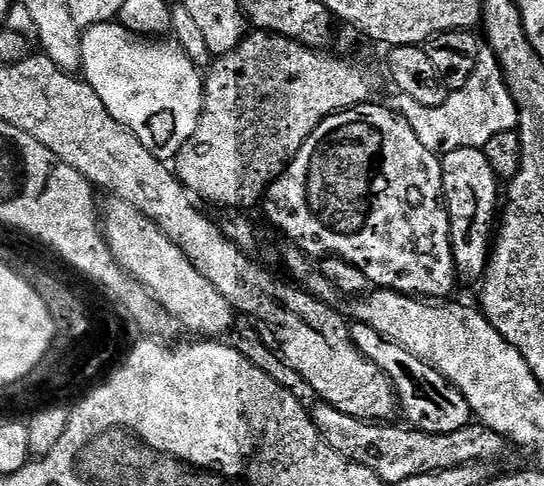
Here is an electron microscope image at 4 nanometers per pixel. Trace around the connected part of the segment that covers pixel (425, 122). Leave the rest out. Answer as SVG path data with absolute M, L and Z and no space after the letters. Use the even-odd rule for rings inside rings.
M481 48L478 52L478 64L474 68L474 76L462 84L462 88L451 91L446 100L437 106L423 106L414 100L414 96L397 93L394 109L401 118L414 128L414 136L430 148L438 156L454 152L458 148L483 148L490 136L498 136L498 132L516 130L520 125L520 117L516 111L516 101L510 96L504 73L500 70L494 52Z

